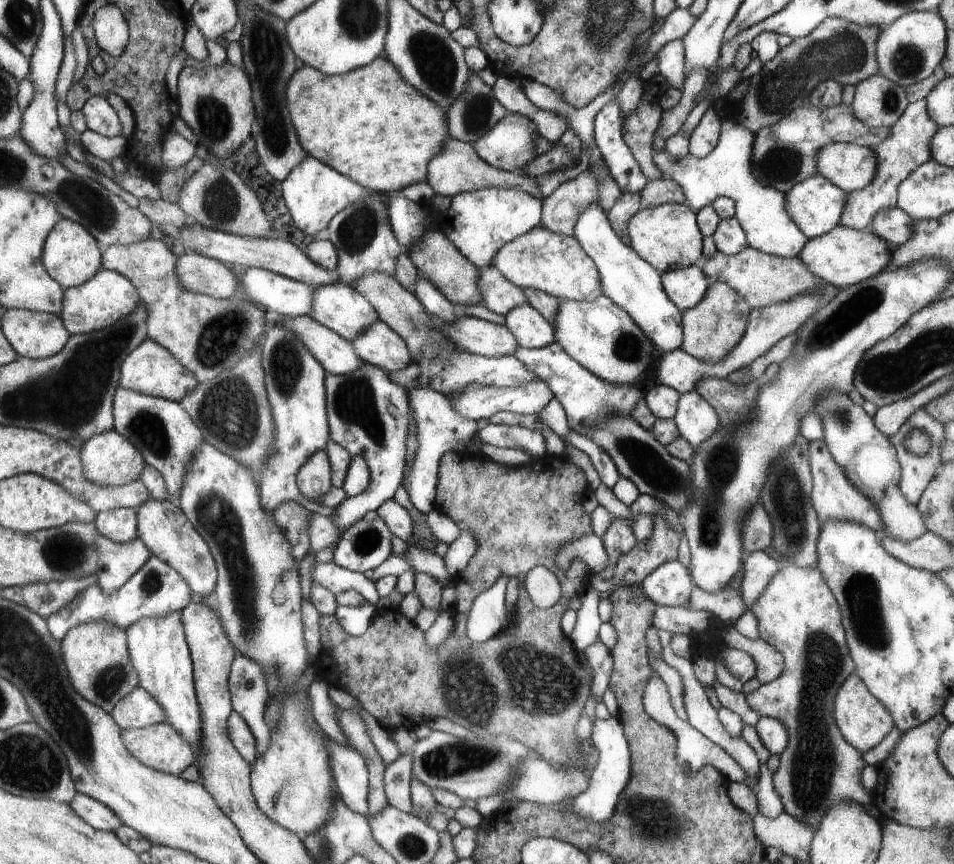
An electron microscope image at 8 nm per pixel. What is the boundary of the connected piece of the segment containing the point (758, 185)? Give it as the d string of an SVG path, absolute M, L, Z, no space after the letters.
M737 121L722 122L718 145L705 158L696 159L688 154L682 159L671 158L664 151L653 150L653 160L663 177L672 178L682 189L690 209L698 211L710 205L717 197L727 196L735 203L738 220L749 247L780 257L796 257L801 254L808 238L789 216L786 207L787 193L767 187L753 174L753 147L756 138L748 128Z

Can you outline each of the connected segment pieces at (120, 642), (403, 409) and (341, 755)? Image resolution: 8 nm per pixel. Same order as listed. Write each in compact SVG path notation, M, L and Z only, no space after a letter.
M87 623L74 628L63 641L63 654L76 691L108 713L113 714L124 696L139 686L125 631L109 623Z
M363 363L353 372L344 375L328 373L326 377L327 412L329 414L331 440L342 445L352 456L364 458L371 469L369 488L360 495L346 496L345 500L334 508L336 513L330 518L341 527L350 528L359 519L369 517L371 513L376 513L383 503L393 499L398 487L403 485L405 471L407 470L409 427L411 426L410 392L402 386L394 384L388 375L387 370L379 368L378 365Z
M327 738L330 765L340 800L353 812L365 815L368 812L369 780L364 758L351 747L339 746Z

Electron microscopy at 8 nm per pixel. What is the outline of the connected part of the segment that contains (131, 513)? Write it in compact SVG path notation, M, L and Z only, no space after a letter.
M119 507L104 510L97 519L99 532L111 540L126 543L138 536L137 510Z

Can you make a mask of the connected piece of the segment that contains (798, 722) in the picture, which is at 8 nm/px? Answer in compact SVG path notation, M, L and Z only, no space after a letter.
M786 564L764 588L760 597L748 608L756 616L760 639L774 645L786 658L786 670L779 679L762 683L758 690L744 694L751 710L760 717L775 717L789 730L789 744L779 756L780 765L773 774L773 786L783 803L784 812L799 822L818 829L827 813L839 803L853 801L857 804L873 804L873 796L860 785L859 777L866 765L861 752L843 738L839 726L832 717L835 697L843 683L855 673L855 662L847 646L846 630L839 602L823 573L817 567L800 567Z

